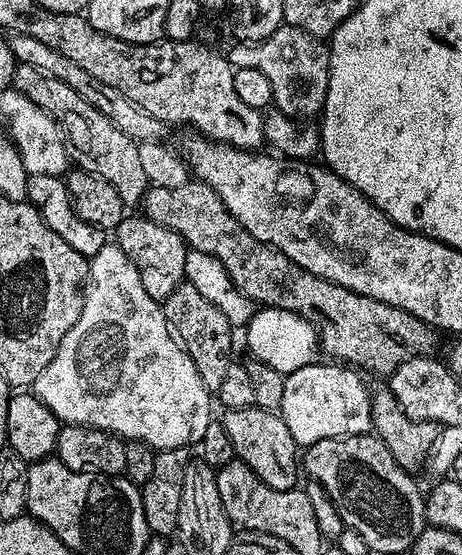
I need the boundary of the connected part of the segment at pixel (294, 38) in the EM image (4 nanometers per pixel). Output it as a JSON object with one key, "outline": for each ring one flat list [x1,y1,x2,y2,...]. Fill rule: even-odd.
{"outline":[[282,25,275,33,265,37,259,43,236,42,232,51,226,52,227,60,234,68,261,69,265,77,269,77,269,85,273,85,274,106,283,115,290,115,304,121,318,116,325,105,325,93,329,89,329,47,322,39,316,39,309,32,300,28]]}

